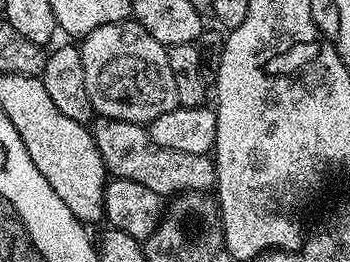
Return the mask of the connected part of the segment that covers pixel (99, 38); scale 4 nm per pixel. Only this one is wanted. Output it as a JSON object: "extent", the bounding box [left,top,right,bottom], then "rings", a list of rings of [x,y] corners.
{"extent":[78,22,179,124],"rings":[[[140,22],[101,24],[101,28],[82,35],[78,48],[85,67],[85,92],[89,92],[96,115],[150,124],[157,116],[179,105],[177,84],[169,69],[168,47],[153,40]]]}

